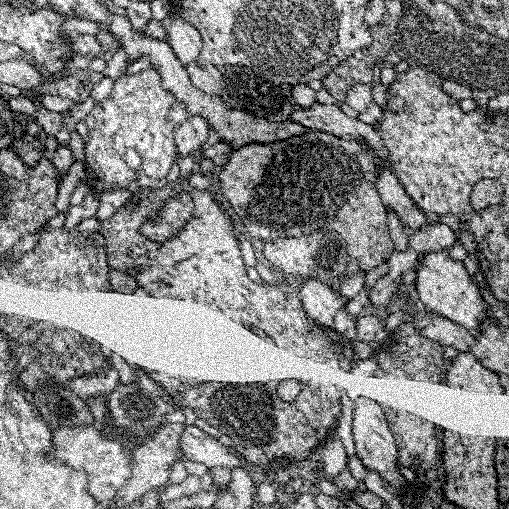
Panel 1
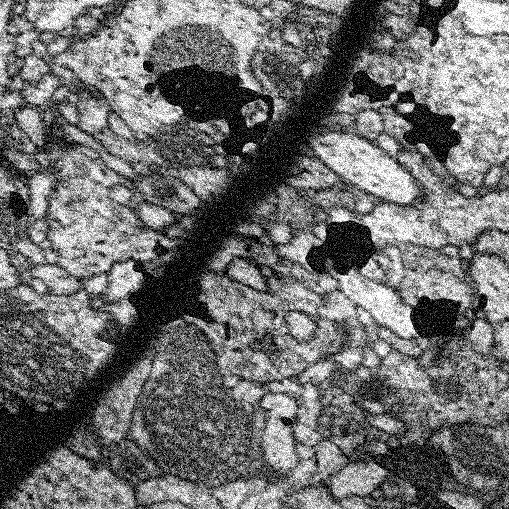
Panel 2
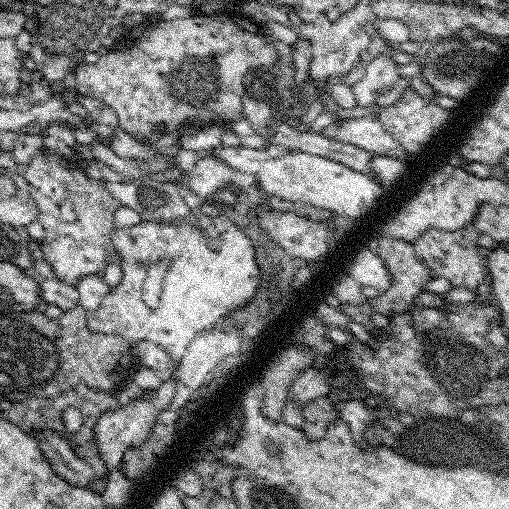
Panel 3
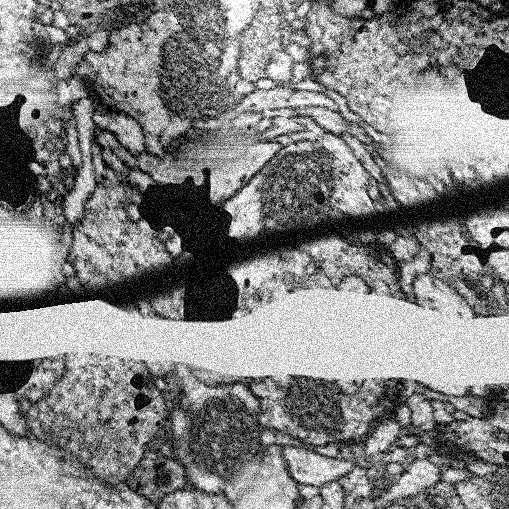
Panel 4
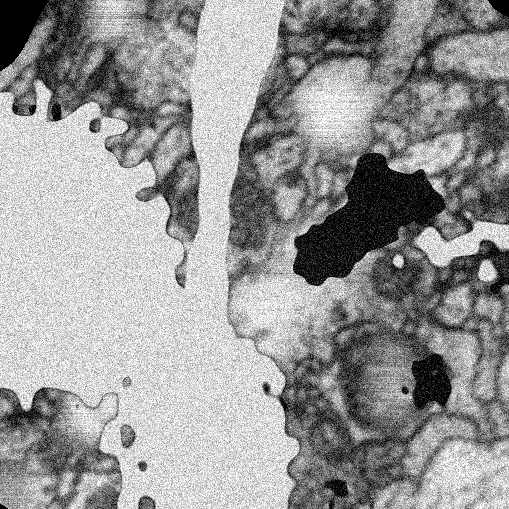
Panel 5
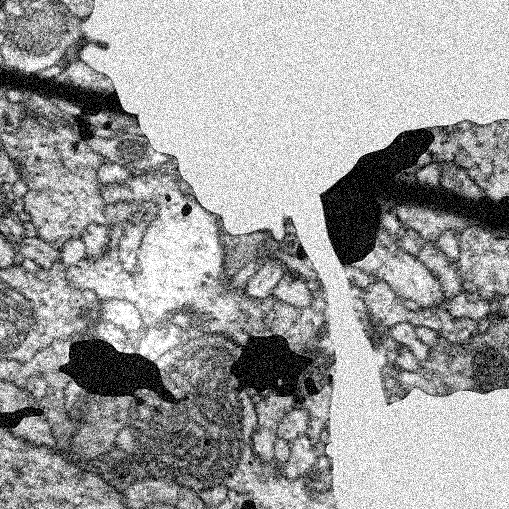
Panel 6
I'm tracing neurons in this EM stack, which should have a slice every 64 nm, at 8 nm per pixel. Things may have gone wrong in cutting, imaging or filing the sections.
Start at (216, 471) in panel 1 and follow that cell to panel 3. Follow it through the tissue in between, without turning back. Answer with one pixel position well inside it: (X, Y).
(321, 413)

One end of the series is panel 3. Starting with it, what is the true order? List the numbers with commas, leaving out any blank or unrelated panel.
3, 6, 2, 5, 4, 1

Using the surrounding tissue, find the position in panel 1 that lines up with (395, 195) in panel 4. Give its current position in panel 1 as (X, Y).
(409, 262)

